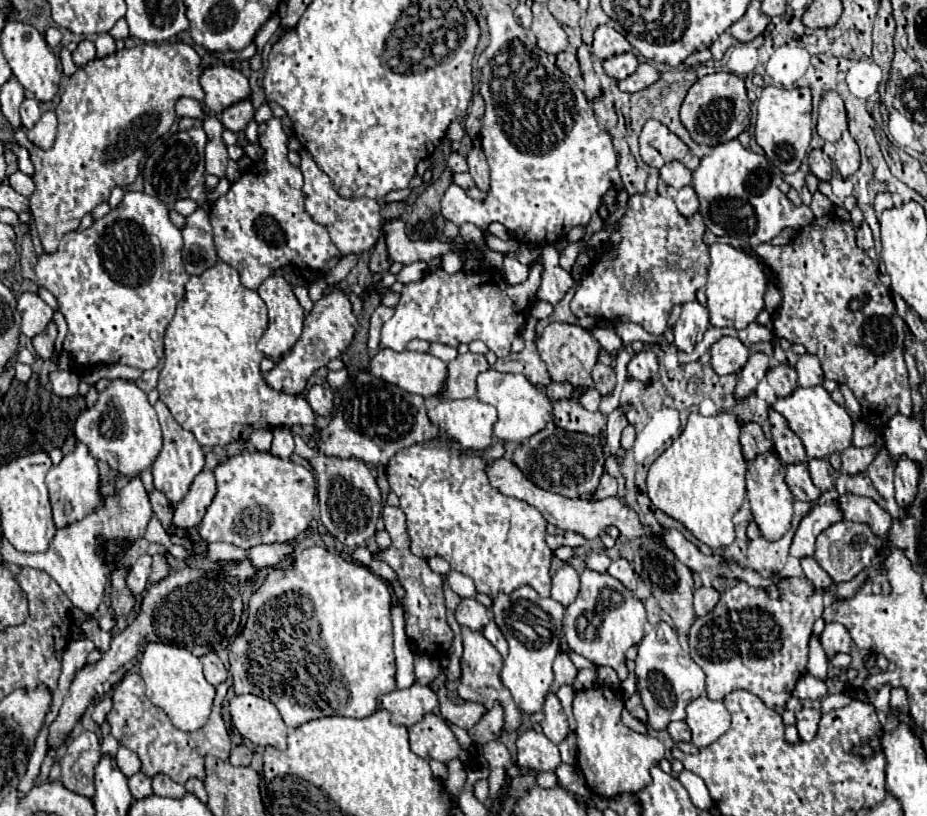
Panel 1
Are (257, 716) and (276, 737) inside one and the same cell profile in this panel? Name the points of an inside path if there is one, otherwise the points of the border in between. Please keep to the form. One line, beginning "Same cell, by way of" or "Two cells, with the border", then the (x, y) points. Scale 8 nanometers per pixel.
Same cell, by way of (259, 732)

